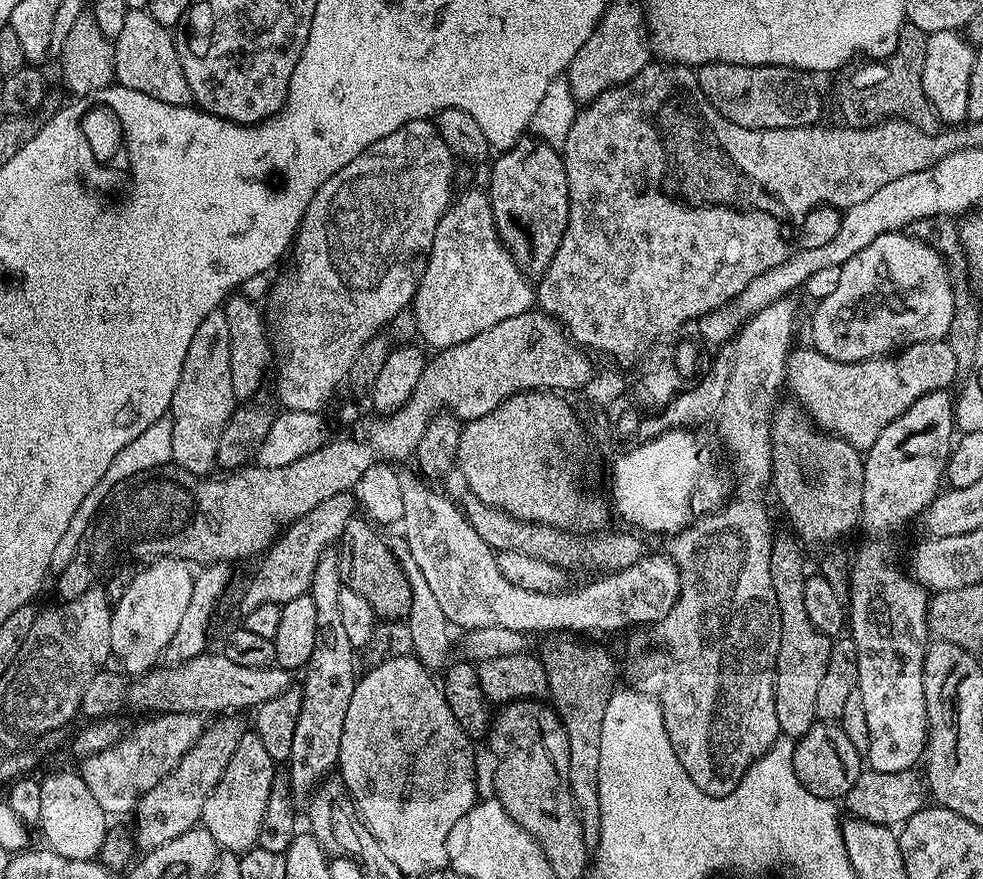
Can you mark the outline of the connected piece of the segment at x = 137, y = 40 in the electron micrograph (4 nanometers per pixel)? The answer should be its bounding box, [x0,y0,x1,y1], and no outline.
[114,10,193,105]

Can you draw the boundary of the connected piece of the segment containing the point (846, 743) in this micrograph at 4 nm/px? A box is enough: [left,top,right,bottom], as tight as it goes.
[792,722,862,801]

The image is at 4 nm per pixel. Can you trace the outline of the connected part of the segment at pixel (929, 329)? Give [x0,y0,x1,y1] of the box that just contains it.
[811,230,955,364]

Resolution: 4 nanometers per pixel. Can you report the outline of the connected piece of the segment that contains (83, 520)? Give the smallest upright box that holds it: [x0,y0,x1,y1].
[50,415,173,574]

